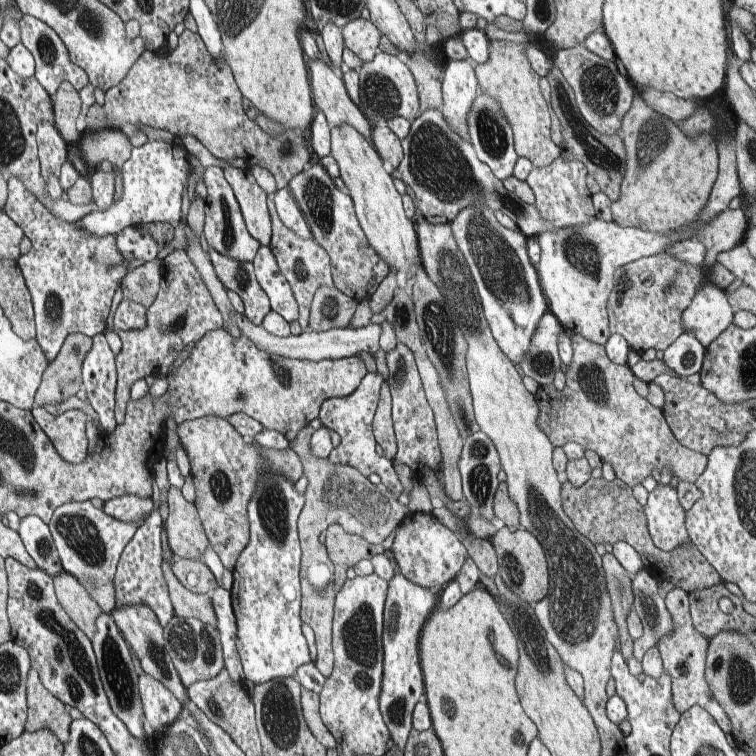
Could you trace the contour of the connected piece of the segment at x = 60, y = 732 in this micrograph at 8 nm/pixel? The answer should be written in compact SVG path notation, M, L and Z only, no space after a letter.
M34 668L28 674L28 708L26 731L38 732L48 728L50 732L56 732L63 744L68 742L69 726L73 721L68 714L68 707L44 688Z

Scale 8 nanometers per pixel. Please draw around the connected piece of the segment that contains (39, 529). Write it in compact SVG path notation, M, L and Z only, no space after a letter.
M37 516L21 518L17 532L40 569L51 576L58 576L64 571L49 525L42 522L41 518Z

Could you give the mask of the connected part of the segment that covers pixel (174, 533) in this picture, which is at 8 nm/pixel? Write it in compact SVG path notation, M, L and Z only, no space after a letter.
M171 486L165 507L168 549L172 555L203 562L210 544L195 503L188 502L181 489Z

